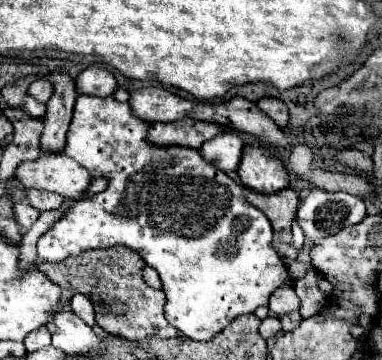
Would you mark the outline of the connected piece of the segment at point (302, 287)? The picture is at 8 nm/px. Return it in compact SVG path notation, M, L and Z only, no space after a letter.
M308 268L308 274L304 278L300 278L300 280L296 280L296 284L294 284L294 290L296 290L296 294L298 294L300 302L302 302L302 306L300 306L302 318L314 316L318 312L322 300L324 300L322 292L318 290L320 276L322 274L316 268Z

